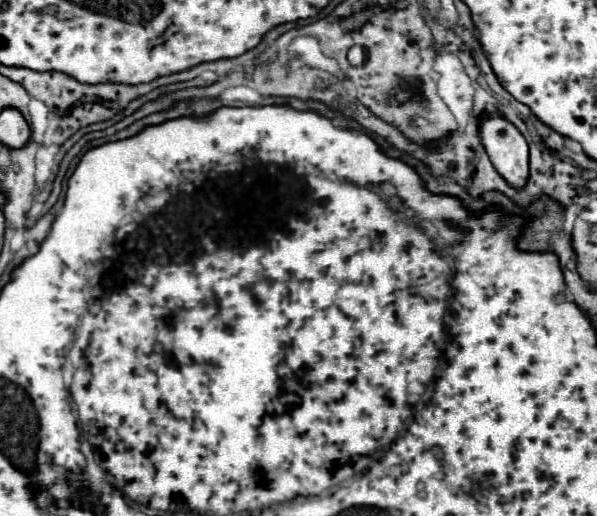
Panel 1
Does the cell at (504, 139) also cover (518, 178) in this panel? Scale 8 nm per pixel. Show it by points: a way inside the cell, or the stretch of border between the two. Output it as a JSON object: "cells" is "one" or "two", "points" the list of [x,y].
{"cells":"one","points":[[501,162]]}

